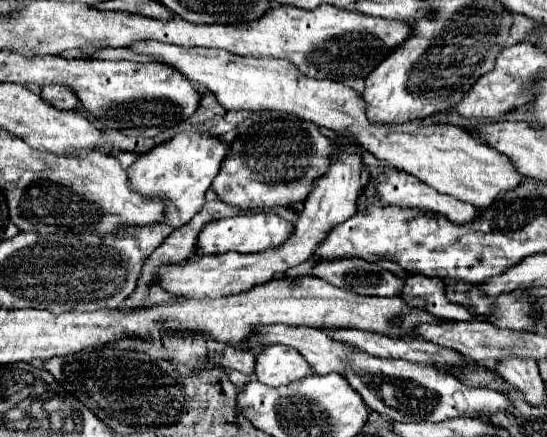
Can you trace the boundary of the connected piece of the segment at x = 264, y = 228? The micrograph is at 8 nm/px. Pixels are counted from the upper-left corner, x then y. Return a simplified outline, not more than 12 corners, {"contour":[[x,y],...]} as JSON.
{"contour":[[270,212],[204,226],[202,254],[278,248],[294,226]]}

